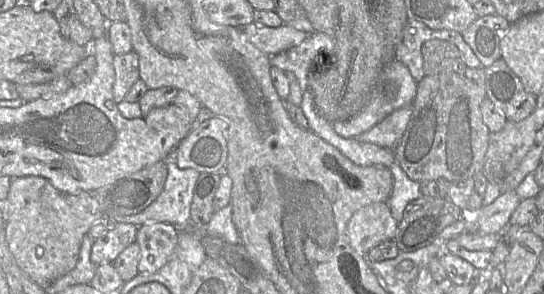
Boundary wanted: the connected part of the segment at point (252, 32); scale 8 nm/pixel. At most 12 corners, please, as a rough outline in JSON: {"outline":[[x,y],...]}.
{"outline":[[252,22],[241,28],[260,51],[273,56],[308,36],[289,24]]}

